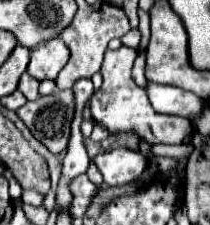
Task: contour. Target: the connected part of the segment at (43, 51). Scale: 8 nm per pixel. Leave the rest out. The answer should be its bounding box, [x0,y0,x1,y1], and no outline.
[28,37,70,79]

